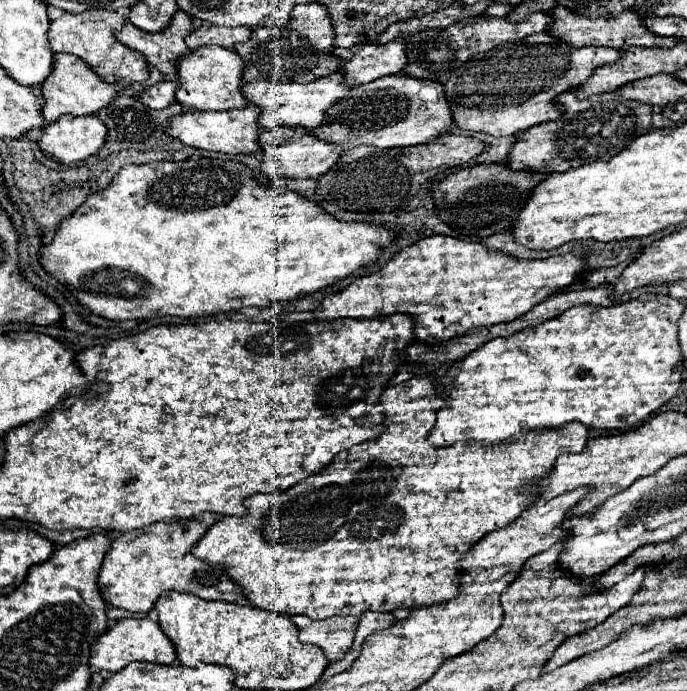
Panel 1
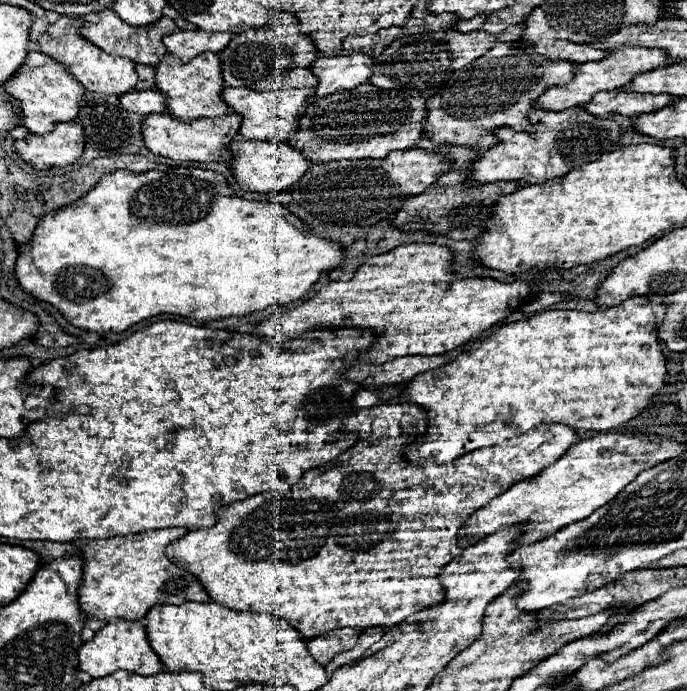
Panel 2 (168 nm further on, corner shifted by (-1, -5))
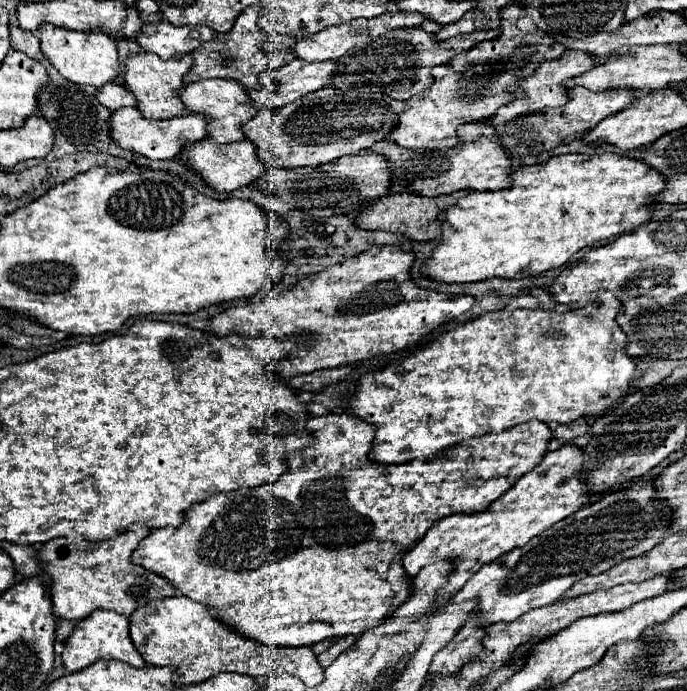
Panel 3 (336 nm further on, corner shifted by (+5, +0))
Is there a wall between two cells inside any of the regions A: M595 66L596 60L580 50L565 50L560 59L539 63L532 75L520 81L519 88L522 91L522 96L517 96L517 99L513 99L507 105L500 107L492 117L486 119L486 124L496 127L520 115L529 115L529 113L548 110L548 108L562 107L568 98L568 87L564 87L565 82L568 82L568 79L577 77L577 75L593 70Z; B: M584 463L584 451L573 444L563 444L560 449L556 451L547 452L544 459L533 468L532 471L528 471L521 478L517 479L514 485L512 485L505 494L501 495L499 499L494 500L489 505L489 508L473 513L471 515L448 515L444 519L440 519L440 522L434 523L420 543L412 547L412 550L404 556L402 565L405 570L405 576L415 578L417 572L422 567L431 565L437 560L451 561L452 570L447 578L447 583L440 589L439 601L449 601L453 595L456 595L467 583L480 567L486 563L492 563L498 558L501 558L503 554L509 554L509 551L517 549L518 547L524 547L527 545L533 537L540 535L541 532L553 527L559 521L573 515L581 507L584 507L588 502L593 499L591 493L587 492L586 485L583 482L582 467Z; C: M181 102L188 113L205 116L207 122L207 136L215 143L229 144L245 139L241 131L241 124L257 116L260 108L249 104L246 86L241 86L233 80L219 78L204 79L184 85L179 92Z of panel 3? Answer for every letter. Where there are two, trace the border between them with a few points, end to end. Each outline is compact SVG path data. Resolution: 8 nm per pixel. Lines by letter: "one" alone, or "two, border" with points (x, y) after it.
A: one
B: one
C: one

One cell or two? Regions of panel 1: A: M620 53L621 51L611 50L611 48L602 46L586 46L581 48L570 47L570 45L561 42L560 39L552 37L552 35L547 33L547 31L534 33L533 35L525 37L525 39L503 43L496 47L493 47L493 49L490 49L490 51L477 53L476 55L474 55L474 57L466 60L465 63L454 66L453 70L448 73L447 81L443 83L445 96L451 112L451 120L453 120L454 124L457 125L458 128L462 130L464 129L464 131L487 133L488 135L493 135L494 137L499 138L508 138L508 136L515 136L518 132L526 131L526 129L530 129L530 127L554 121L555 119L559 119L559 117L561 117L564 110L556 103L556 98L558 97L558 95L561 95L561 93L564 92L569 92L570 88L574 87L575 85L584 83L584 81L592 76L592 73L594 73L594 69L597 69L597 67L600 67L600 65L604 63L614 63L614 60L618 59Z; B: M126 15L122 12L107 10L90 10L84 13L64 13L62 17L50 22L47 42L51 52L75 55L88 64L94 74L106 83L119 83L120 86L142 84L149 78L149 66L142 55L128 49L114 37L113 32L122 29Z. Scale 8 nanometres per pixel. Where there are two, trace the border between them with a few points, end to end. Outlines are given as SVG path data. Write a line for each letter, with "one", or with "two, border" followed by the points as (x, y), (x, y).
A: one
B: one

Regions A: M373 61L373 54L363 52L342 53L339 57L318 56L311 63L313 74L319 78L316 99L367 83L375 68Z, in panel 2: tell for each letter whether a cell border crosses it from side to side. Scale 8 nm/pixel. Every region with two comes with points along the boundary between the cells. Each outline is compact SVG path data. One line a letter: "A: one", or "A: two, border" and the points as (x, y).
A: one

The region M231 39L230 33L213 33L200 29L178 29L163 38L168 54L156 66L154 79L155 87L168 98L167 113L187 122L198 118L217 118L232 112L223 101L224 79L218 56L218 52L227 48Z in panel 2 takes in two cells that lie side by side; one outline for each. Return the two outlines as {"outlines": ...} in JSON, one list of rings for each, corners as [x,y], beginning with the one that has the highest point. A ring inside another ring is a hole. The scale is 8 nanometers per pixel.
{"outlines":[[[[182,30],[172,32],[163,38],[168,53],[177,56],[180,61],[188,62],[203,52],[218,53],[231,42],[230,33],[213,33],[205,30]]],[[[203,52],[188,62],[168,53],[156,66],[154,79],[155,87],[168,98],[166,112],[175,119],[187,122],[198,118],[217,118],[232,112],[222,97],[224,79],[218,53]]]]}

